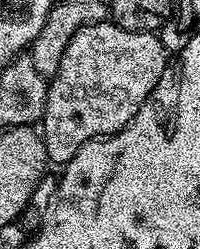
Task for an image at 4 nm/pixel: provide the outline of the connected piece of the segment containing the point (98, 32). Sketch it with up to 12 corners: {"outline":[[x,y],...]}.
{"outline":[[79,29],[49,79],[49,163],[121,131],[166,66],[160,34]]}

